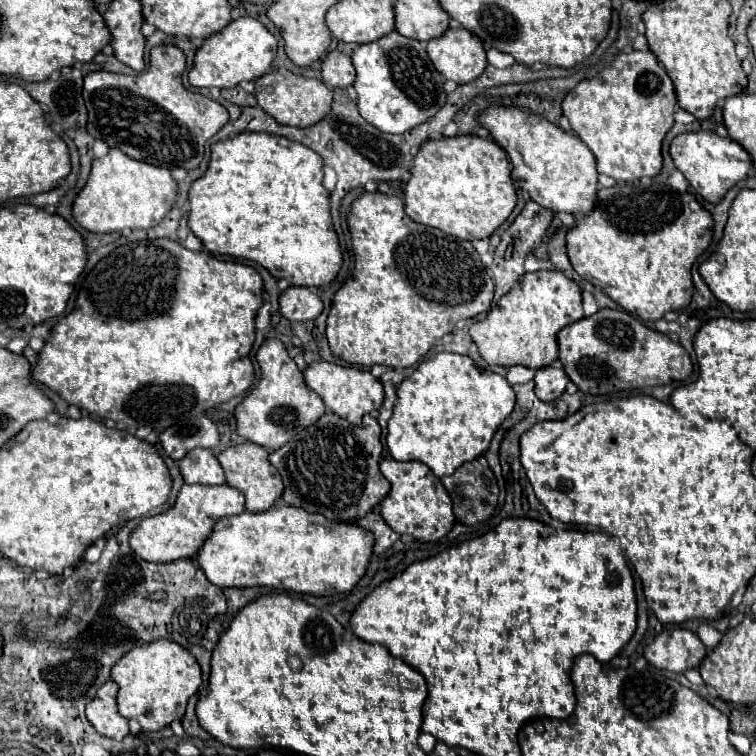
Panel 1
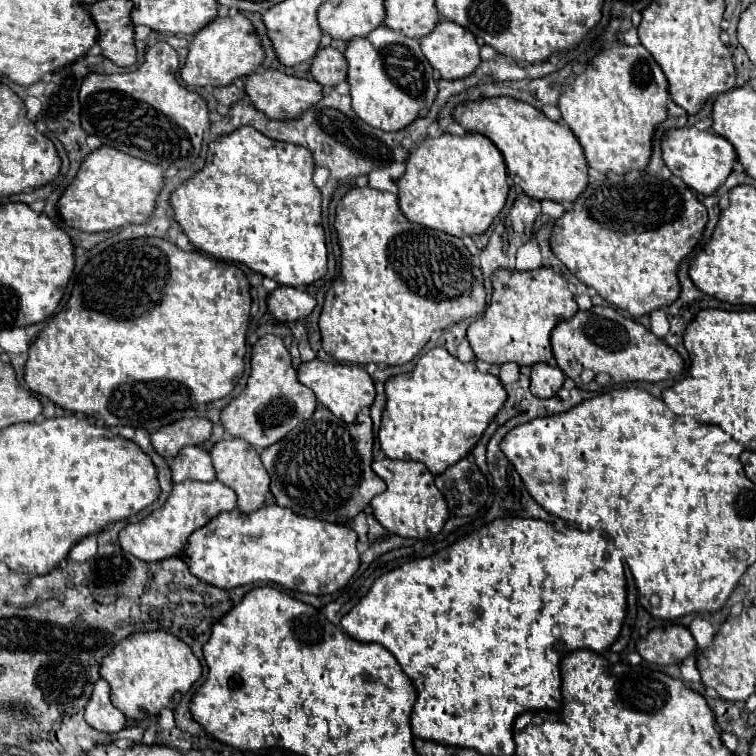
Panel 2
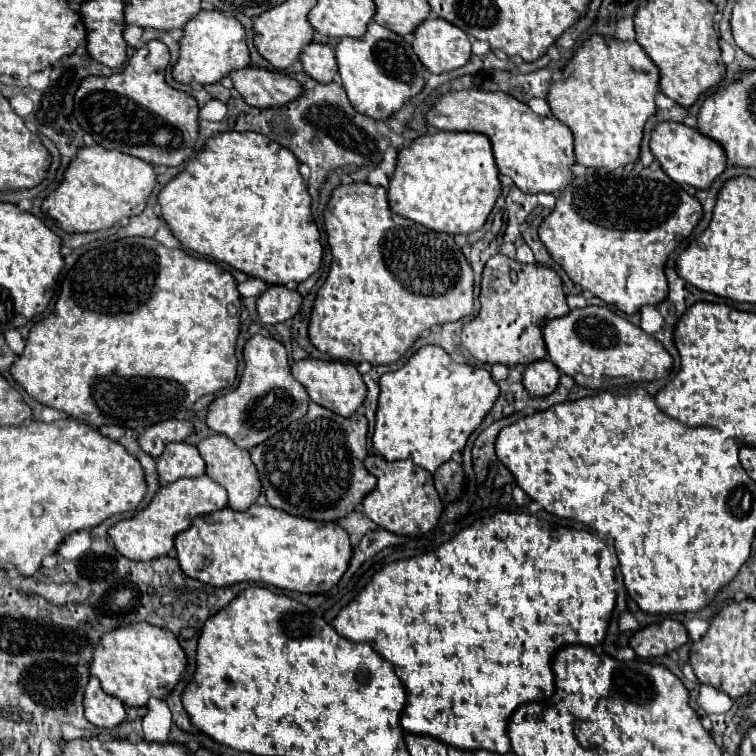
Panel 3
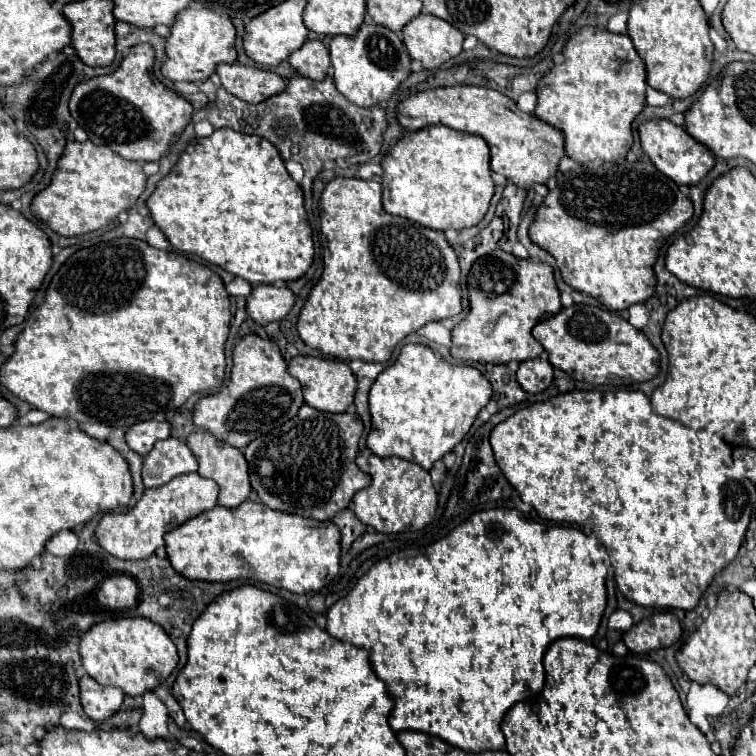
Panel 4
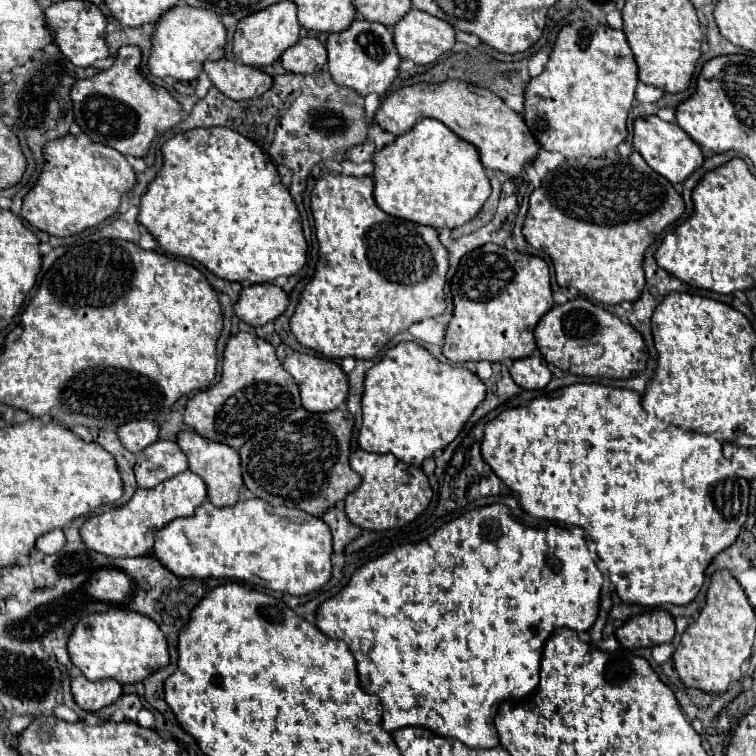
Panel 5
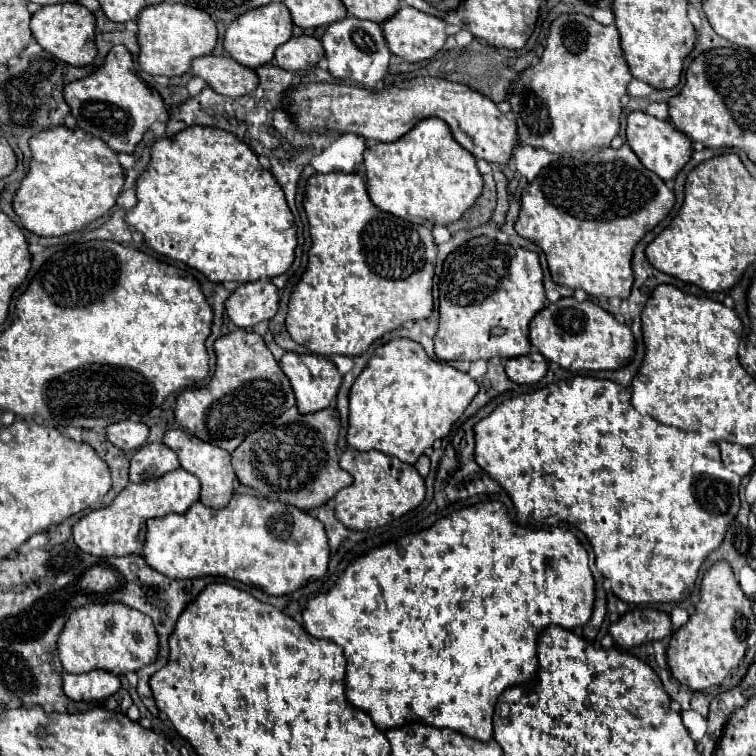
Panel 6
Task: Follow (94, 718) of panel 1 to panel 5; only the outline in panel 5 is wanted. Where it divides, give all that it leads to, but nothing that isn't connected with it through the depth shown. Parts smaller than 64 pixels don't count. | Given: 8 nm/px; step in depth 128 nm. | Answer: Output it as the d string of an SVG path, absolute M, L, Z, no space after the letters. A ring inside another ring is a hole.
M84 676L72 680L72 694L76 704L86 712L98 712L104 706L114 704L122 696L122 686L116 680L90 682Z

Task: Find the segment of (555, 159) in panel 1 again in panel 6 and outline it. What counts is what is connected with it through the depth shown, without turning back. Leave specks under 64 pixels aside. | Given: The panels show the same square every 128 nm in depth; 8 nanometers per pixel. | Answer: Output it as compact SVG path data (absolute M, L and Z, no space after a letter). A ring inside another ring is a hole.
M418 76L400 84L390 84L382 92L370 92L352 84L300 84L290 96L290 112L296 116L300 130L356 132L364 138L394 142L422 118L436 116L450 126L458 144L490 164L506 166L512 158L512 150L518 146L516 122L504 116L494 100L444 78Z

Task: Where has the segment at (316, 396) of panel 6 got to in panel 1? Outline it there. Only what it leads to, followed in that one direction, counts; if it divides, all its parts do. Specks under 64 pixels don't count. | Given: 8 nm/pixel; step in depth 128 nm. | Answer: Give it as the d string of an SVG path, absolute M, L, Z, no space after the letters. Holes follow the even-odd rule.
M314 362L304 370L306 384L324 400L326 408L348 420L350 424L360 424L364 414L380 410L384 402L384 386L378 378L370 374L370 370L356 366L340 366L330 362Z

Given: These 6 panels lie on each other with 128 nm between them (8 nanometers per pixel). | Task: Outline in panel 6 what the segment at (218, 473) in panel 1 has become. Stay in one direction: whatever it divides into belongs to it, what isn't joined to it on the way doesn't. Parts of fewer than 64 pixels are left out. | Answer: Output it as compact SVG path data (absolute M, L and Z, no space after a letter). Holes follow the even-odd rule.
M146 444L130 460L130 482L148 482L180 468L178 456L166 444Z

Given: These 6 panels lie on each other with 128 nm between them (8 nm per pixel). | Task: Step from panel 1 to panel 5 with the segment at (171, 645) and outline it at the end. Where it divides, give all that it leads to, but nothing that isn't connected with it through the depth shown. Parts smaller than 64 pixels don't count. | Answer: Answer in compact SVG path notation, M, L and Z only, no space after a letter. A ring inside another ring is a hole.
M124 608L84 616L68 640L68 652L74 666L78 666L88 680L114 678L120 684L138 684L170 664L168 644L158 624L144 614Z

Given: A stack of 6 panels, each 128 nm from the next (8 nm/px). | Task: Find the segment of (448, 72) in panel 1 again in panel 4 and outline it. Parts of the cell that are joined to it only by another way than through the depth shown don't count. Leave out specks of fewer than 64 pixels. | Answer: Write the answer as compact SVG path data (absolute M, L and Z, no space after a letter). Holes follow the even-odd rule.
M420 14L402 30L404 46L426 70L438 70L440 64L462 52L464 34L446 20L432 14Z

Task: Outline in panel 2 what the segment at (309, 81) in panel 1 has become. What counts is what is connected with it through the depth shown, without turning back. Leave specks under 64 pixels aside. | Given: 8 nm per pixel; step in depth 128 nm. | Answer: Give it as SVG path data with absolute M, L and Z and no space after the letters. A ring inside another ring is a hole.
M258 70L250 76L246 76L246 94L250 96L252 104L264 112L272 120L292 120L304 114L308 108L316 106L322 98L322 86L314 80L302 80L296 76L288 76L280 70Z

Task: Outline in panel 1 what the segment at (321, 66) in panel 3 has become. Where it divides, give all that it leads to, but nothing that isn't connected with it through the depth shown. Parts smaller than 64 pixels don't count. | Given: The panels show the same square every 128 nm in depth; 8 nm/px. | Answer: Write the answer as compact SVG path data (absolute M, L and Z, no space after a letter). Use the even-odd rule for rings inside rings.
M334 50L328 52L326 60L322 62L322 80L330 88L348 88L352 80L356 80L356 70L352 68L350 56Z

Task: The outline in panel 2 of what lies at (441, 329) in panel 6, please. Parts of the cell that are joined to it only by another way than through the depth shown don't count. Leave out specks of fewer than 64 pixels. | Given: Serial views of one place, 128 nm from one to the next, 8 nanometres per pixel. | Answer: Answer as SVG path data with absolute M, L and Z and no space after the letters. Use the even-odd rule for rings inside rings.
M538 268L528 272L518 270L498 270L494 274L494 294L492 302L488 304L484 316L468 326L468 342L478 360L488 364L506 364L516 362L518 366L534 366L536 362L550 362L552 360L552 346L550 346L550 332L556 328L560 320L568 320L576 314L578 304L574 302L574 294L568 290L568 282L556 274L552 268Z

